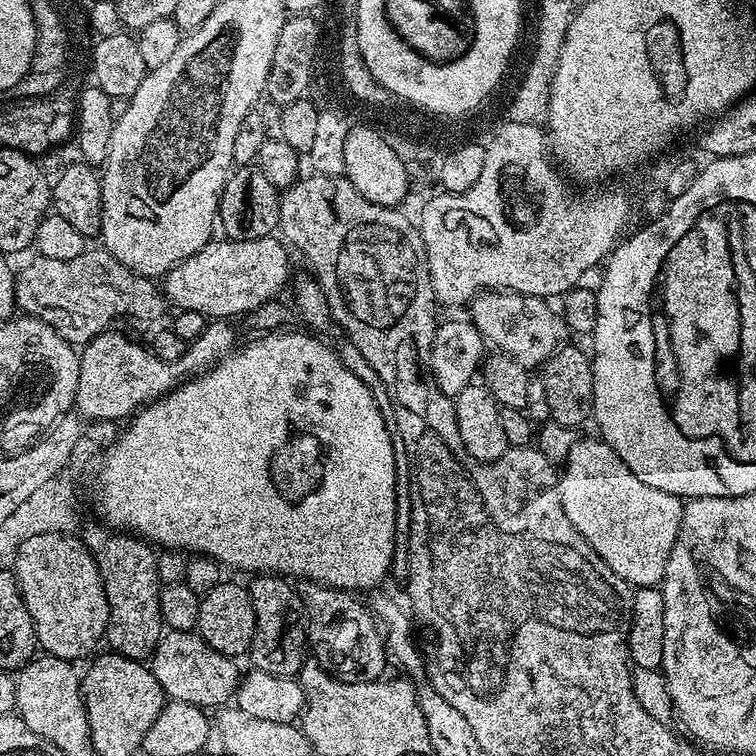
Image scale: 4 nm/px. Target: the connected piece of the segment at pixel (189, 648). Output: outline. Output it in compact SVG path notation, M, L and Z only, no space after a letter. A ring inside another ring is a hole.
M165 631L150 657L154 678L158 678L168 700L190 702L205 710L219 709L235 697L242 679L241 669L236 669L236 664L233 657L211 648L195 631Z

